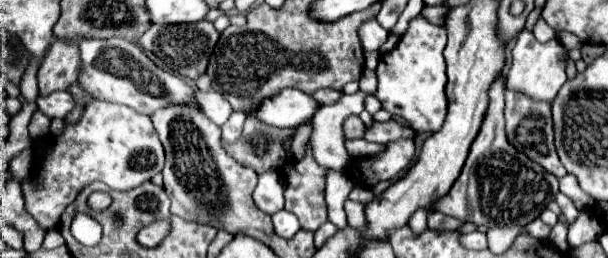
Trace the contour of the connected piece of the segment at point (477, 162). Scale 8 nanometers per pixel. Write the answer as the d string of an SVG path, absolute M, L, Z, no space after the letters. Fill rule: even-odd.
M499 78L491 90L489 112L483 120L481 132L471 144L469 158L463 166L461 176L455 180L447 196L437 202L437 210L461 218L461 222L473 222L487 228L507 228L507 226L527 226L559 192L559 182L543 166L529 160L525 154L515 150L505 136L503 118L503 78Z

